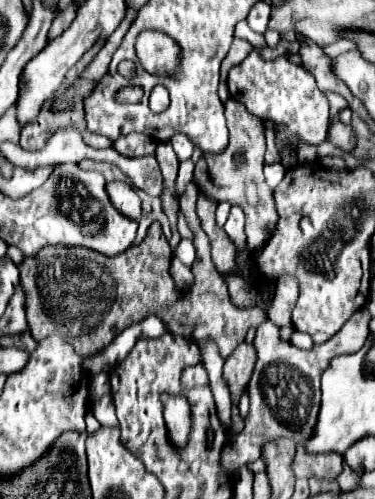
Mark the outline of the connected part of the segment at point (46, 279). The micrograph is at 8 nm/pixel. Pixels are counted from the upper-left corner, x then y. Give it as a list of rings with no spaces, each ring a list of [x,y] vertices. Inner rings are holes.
[[[191,183],[191,187],[187,187],[180,197],[180,209],[195,233],[197,247],[197,265],[193,269],[195,285],[189,293],[175,291],[173,279],[169,277],[171,251],[159,223],[151,225],[141,245],[131,245],[117,257],[105,257],[87,247],[43,247],[41,251],[37,251],[37,255],[23,257],[23,261],[19,263],[21,285],[25,291],[25,315],[31,337],[35,341],[41,341],[53,331],[65,329],[67,335],[77,335],[77,339],[79,335],[87,337],[89,341],[93,337],[93,345],[99,347],[97,339],[111,339],[113,335],[121,333],[121,329],[125,329],[131,319],[133,323],[137,323],[153,313],[167,323],[171,333],[193,339],[193,343],[197,345],[215,341],[219,355],[227,359],[245,339],[247,329],[259,325],[261,319],[265,319],[265,311],[261,311],[257,305],[249,309],[239,309],[233,305],[227,293],[227,283],[211,261],[209,239],[201,229],[199,217],[195,213],[197,195],[199,191]]]

